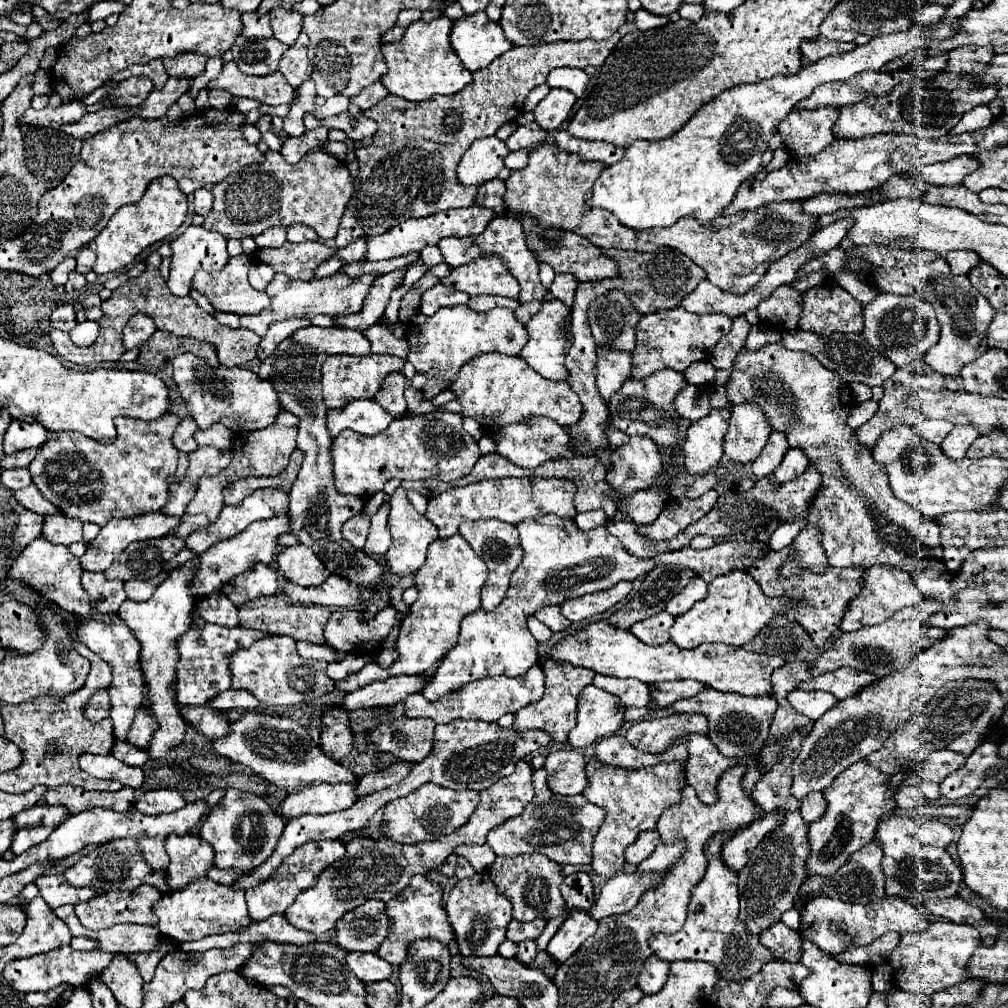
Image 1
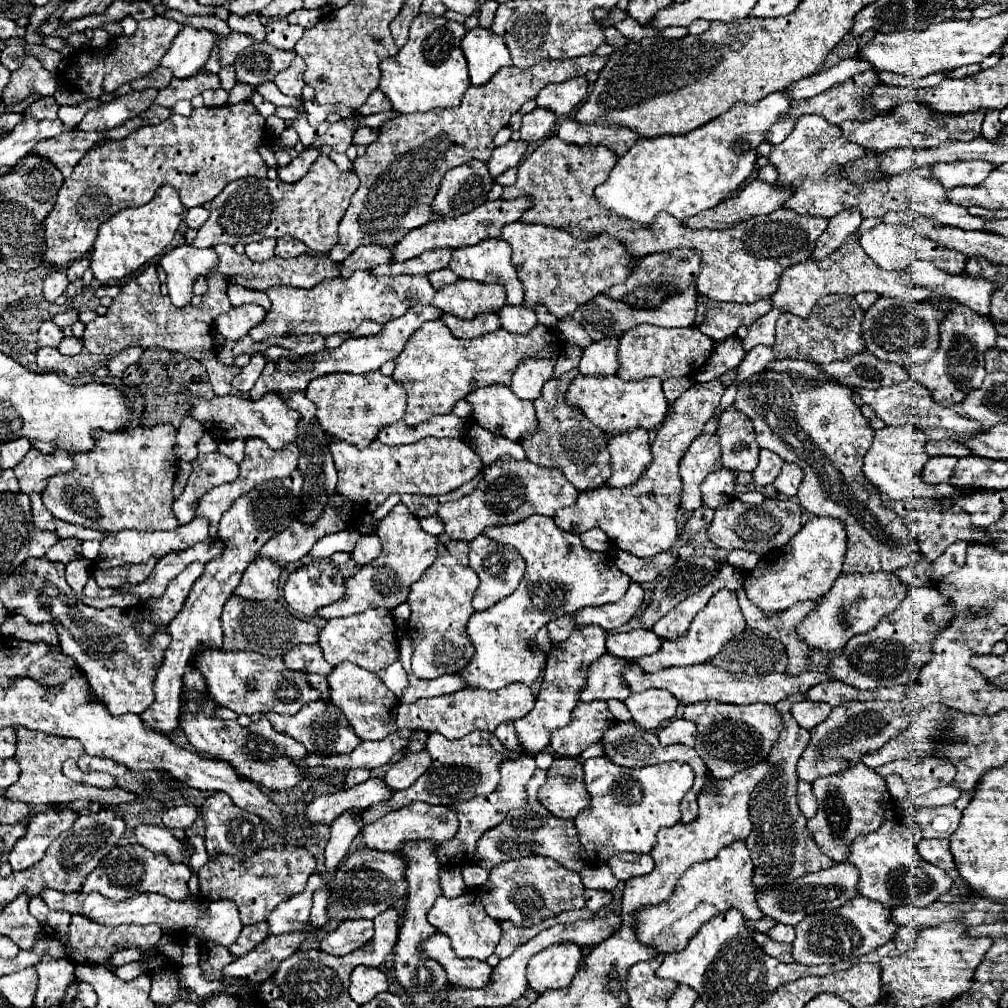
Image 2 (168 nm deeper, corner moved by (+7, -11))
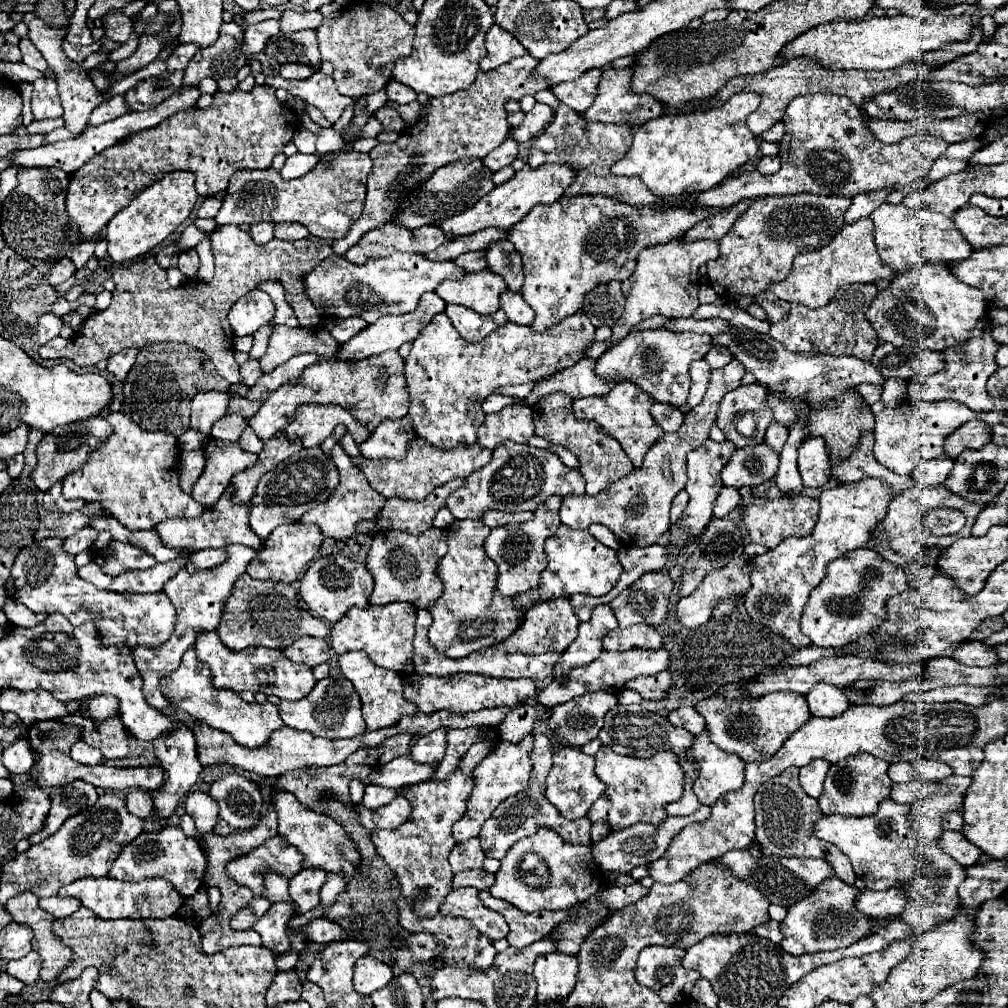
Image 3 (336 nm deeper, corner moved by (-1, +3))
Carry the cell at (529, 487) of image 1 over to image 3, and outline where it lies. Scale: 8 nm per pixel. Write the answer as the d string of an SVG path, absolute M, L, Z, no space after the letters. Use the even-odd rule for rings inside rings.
M507 440L493 450L493 458L487 466L473 472L467 478L467 484L449 496L447 508L459 520L481 520L483 514L489 510L537 510L537 506L549 496L567 496L583 492L585 484L581 472L577 468L565 466L555 452Z

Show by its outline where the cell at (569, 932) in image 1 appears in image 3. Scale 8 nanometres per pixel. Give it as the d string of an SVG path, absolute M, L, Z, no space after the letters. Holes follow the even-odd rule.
M563 952L541 954L535 960L535 978L537 978L537 1002L549 1002L557 998L567 998L577 982L579 960Z

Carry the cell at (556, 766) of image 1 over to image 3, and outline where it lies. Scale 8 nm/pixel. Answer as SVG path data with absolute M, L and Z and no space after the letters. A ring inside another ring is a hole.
M563 746L559 752L553 756L553 768L547 776L547 790L545 796L551 804L559 808L559 812L567 820L577 820L583 818L591 804L605 792L605 784L595 776L595 758L587 756L581 748L575 746Z

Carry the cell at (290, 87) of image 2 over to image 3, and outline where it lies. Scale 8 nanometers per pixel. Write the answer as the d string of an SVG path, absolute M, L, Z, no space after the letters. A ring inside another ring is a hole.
M283 64L279 74L287 80L305 80L313 74L315 70L311 68L311 64Z

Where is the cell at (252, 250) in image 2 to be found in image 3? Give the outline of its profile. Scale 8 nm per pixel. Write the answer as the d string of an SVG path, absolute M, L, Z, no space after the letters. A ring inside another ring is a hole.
M259 222L259 224L251 224L251 238L255 240L255 244L263 246L269 240L273 240L273 224L271 222Z

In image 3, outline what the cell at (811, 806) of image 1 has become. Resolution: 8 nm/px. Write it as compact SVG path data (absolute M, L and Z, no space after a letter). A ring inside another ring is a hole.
M811 760L807 766L801 768L799 772L799 782L803 786L803 790L813 796L813 798L819 798L821 792L823 792L823 780L825 780L825 774L827 774L827 768L831 764L827 760Z

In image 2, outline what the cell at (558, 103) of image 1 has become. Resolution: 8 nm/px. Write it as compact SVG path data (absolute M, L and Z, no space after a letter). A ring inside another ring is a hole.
M535 108L533 112L523 116L523 126L519 130L521 140L527 142L527 144L539 142L539 140L543 140L545 136L551 134L555 124L557 124L557 116L553 112L543 110L543 108Z

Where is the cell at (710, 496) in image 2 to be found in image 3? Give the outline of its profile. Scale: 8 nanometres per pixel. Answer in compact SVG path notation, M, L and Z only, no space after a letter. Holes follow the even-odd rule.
M757 444L751 448L737 450L725 468L721 470L723 486L757 486L775 476L775 468L779 466L779 456L767 448L767 444Z

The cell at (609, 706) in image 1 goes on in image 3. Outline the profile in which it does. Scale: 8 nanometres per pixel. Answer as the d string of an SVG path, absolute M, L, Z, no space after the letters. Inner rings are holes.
M589 692L587 696L579 696L555 706L549 718L549 726L561 742L583 746L597 738L597 732L603 726L603 716L615 706L619 704L613 694Z

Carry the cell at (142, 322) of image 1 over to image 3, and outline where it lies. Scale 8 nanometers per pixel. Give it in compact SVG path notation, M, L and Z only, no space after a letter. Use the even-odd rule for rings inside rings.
M127 348L127 350L119 352L119 354L113 354L113 356L109 358L107 370L109 370L111 374L115 374L117 378L125 380L125 376L127 376L127 374L129 374L129 370L131 370L131 366L135 364L137 354L139 354L139 350L137 350L137 348Z

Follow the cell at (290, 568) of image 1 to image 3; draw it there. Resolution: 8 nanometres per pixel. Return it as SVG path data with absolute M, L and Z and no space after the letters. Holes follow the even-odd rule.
M327 554L327 556L317 558L307 568L307 572L301 580L299 594L315 616L333 624L335 620L339 620L347 612L347 608L367 606L369 604L367 596L371 594L371 588L373 588L373 580L371 580L371 574L367 572L365 564L349 560L339 554Z

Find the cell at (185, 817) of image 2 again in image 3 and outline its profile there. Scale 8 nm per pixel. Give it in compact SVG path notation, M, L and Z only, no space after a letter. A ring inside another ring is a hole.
M191 792L185 798L185 812L189 816L193 816L195 824L199 830L213 830L215 820L217 820L217 802L211 800L211 796L207 792Z

